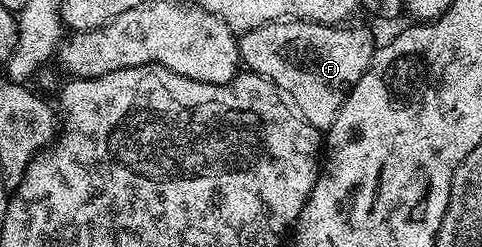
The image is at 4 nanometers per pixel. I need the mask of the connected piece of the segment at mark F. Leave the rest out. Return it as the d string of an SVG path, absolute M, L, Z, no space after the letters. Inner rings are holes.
M267 22L238 35L242 65L278 86L300 116L320 132L330 130L347 93L361 80L377 49L367 30L350 30L350 25L326 26L316 22Z

